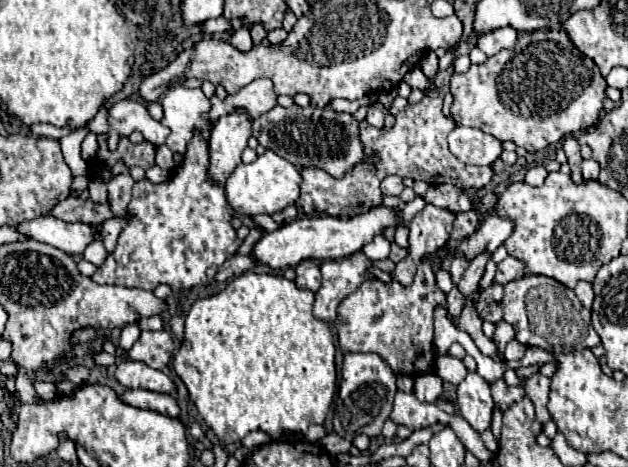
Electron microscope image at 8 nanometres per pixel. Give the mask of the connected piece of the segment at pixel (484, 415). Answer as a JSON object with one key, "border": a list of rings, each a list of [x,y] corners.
{"border":[[[468,372],[456,388],[456,406],[460,416],[476,430],[484,432],[490,428],[494,400],[490,396],[488,382],[478,372]]]}

